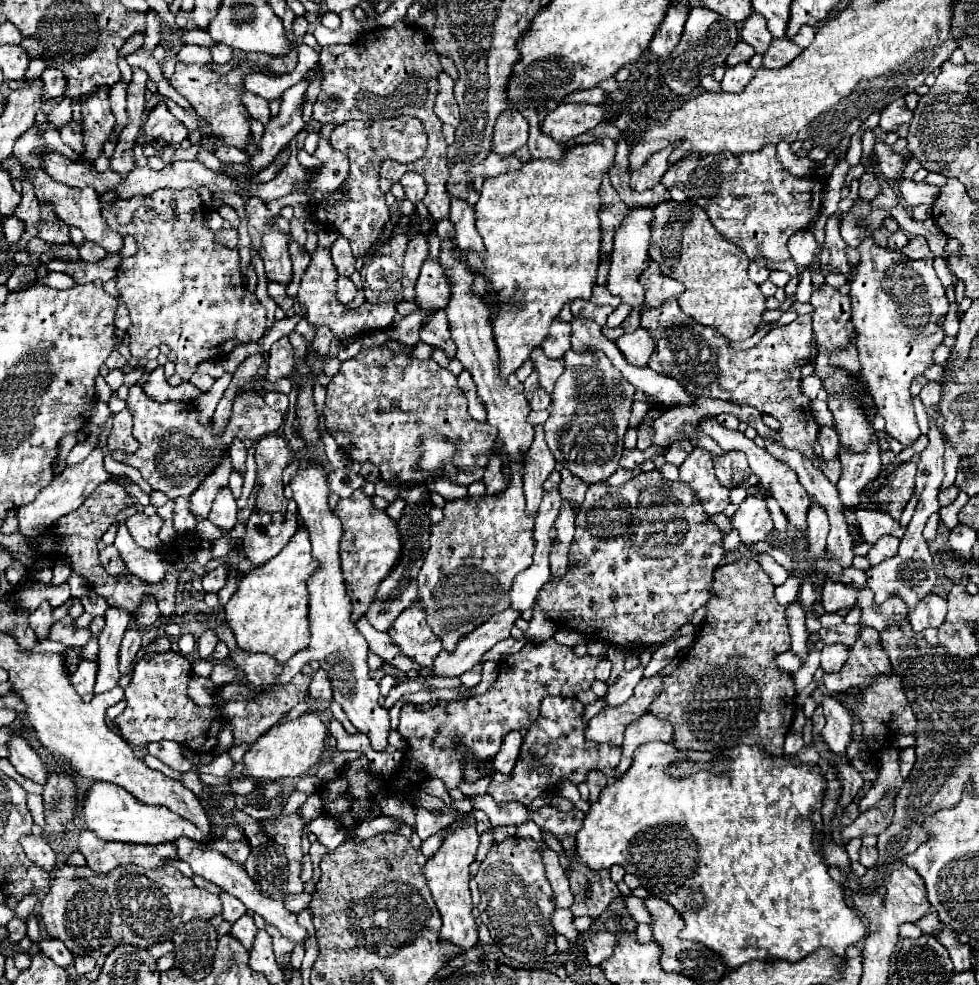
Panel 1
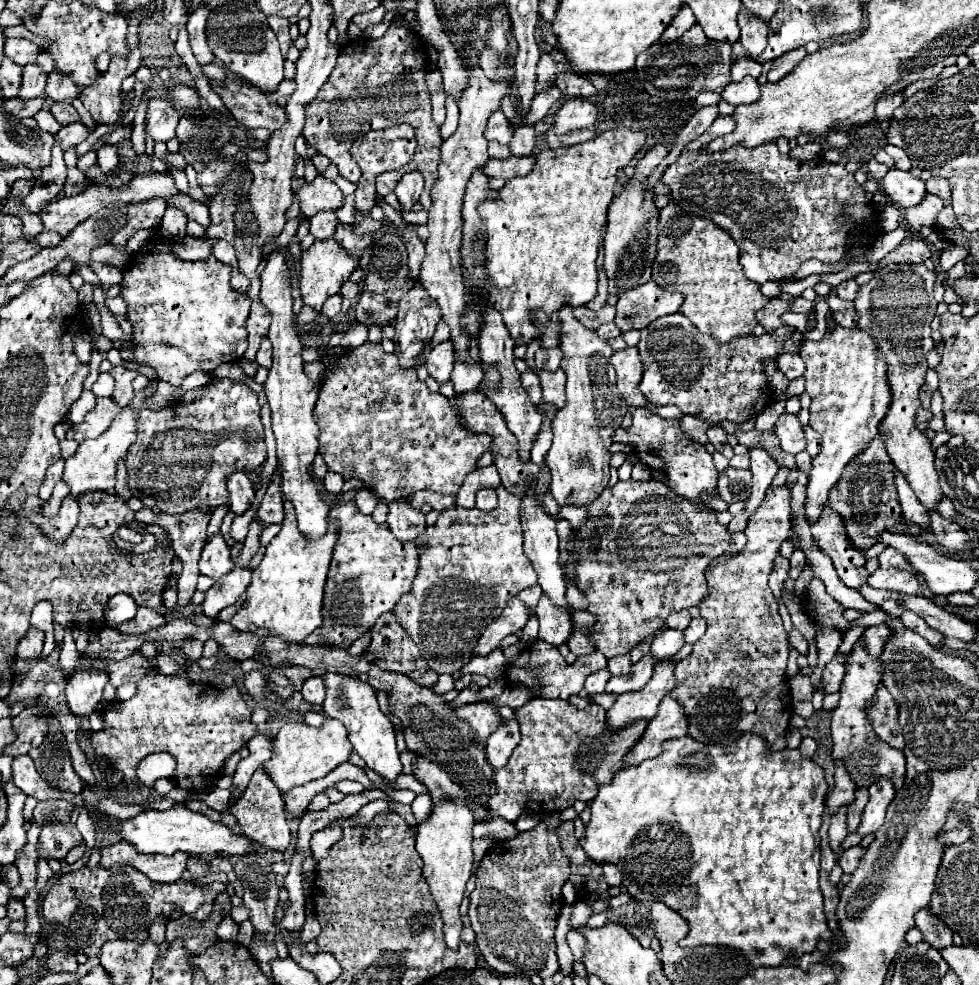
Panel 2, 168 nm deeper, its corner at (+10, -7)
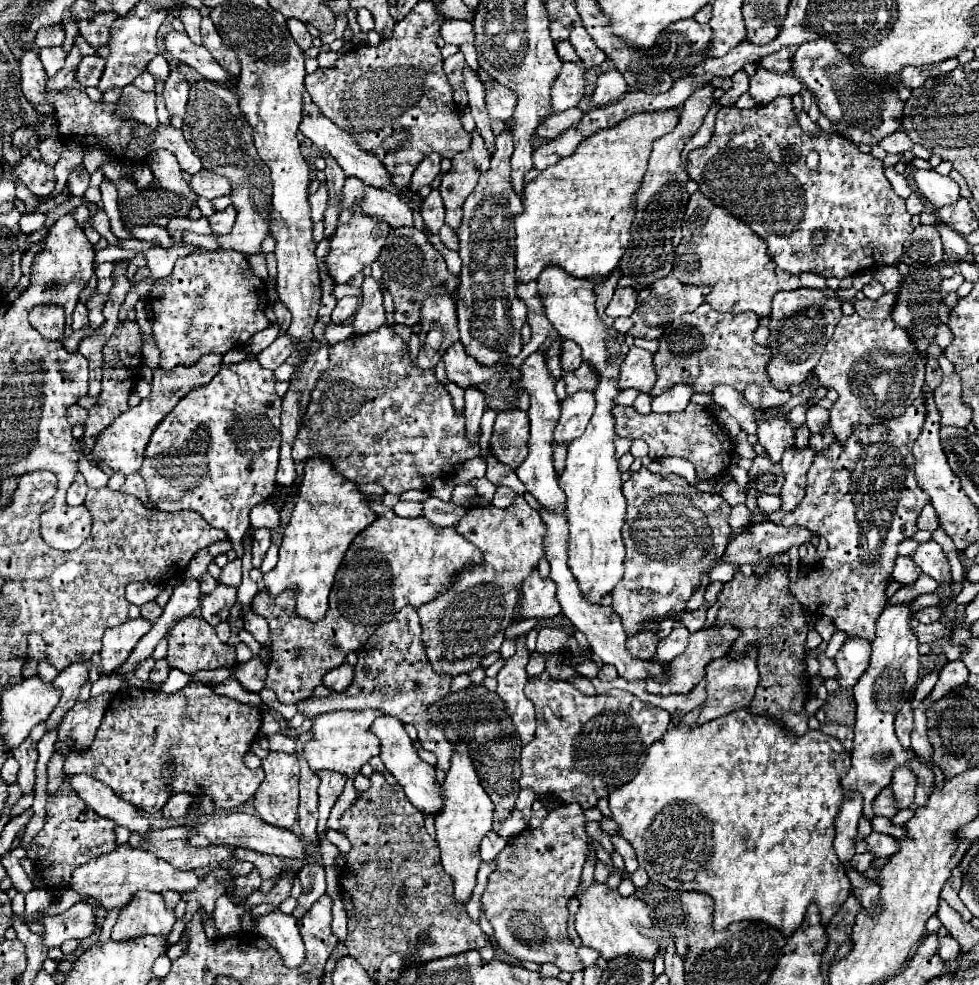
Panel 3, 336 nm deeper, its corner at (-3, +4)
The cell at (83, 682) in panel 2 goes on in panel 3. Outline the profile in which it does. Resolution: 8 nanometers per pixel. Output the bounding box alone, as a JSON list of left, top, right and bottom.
[101,617,151,675]

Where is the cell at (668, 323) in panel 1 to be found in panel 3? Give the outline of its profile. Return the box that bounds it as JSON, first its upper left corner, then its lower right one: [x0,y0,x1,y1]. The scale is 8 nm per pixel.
[651,303,771,397]

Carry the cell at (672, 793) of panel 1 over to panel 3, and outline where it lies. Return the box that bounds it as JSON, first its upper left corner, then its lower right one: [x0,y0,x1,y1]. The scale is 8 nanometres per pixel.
[609,709,851,937]

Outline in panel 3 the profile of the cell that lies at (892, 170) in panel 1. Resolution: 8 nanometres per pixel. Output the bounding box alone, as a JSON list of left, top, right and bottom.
[913,169,959,207]

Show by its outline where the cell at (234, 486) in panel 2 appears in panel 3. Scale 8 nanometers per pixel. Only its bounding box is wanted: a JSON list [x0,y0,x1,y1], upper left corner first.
[249,501,281,531]

